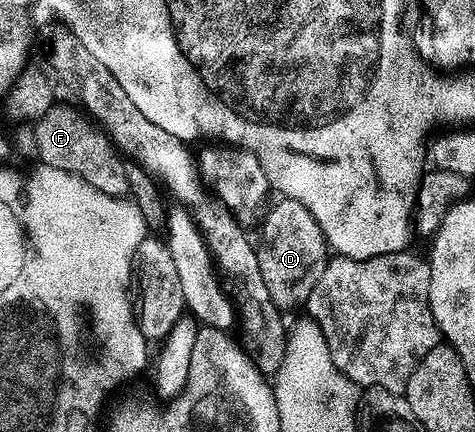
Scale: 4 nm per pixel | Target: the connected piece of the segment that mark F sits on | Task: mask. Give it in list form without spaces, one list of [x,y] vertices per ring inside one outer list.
[[[53,104],[46,113],[36,119],[36,131],[33,132],[32,138],[36,141],[36,154],[41,158],[39,161],[55,170],[70,172],[86,180],[86,184],[94,184],[94,188],[102,192],[119,195],[126,174],[125,171],[116,170],[121,162],[117,151],[108,141],[107,134],[97,129],[75,105],[72,106]]]

